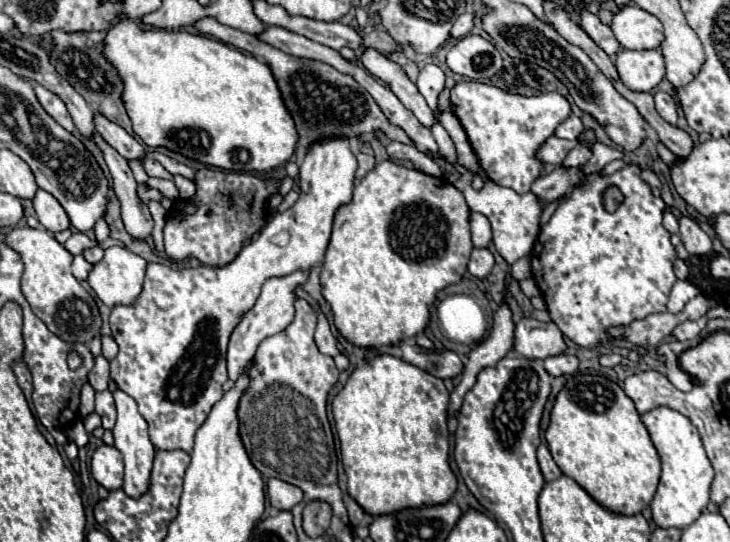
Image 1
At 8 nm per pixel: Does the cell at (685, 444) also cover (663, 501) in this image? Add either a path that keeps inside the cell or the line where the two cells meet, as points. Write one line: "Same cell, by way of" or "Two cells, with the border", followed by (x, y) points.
Same cell, by way of (679, 474), (676, 498)

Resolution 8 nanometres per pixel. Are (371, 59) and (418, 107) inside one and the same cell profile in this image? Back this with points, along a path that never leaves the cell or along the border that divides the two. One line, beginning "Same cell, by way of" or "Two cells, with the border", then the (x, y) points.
Same cell, by way of (396, 83), (409, 99)

